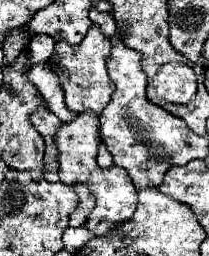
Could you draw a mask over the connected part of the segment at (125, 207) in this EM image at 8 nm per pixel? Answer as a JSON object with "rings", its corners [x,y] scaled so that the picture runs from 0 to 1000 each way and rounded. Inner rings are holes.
{"rings":[[[435,438],[368,445],[359,469],[292,484],[282,508],[263,516],[263,570],[273,570],[273,594],[282,594],[273,625],[282,625],[282,695],[292,695],[292,711],[311,711],[311,719],[397,719],[464,773],[455,820],[435,828],[435,844],[407,867],[407,883],[455,922],[493,922],[531,891],[550,891],[550,875],[608,867],[636,844],[646,813],[656,813],[656,734],[636,727],[608,664],[589,664],[569,648],[531,648],[512,664],[483,664],[464,648],[455,617],[464,617],[474,563],[483,563],[474,453],[435,445]]]}

